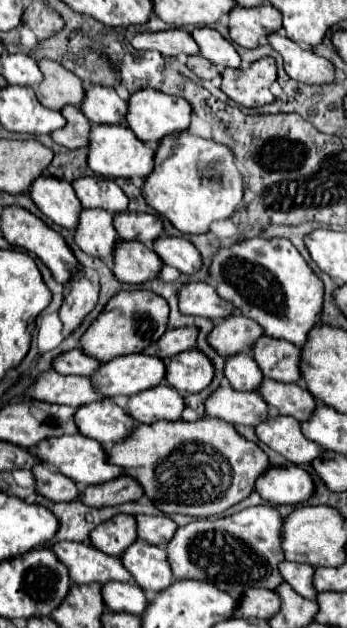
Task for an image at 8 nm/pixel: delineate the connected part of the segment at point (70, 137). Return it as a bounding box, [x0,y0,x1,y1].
[51,105,89,147]

